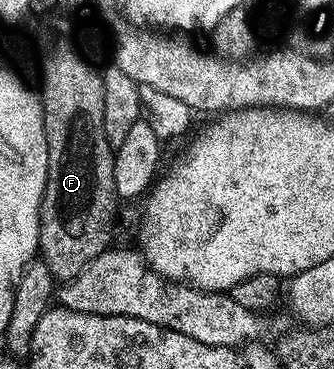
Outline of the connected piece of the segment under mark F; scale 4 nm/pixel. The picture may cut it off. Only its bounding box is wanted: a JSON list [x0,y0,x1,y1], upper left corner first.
[38,55,120,281]

